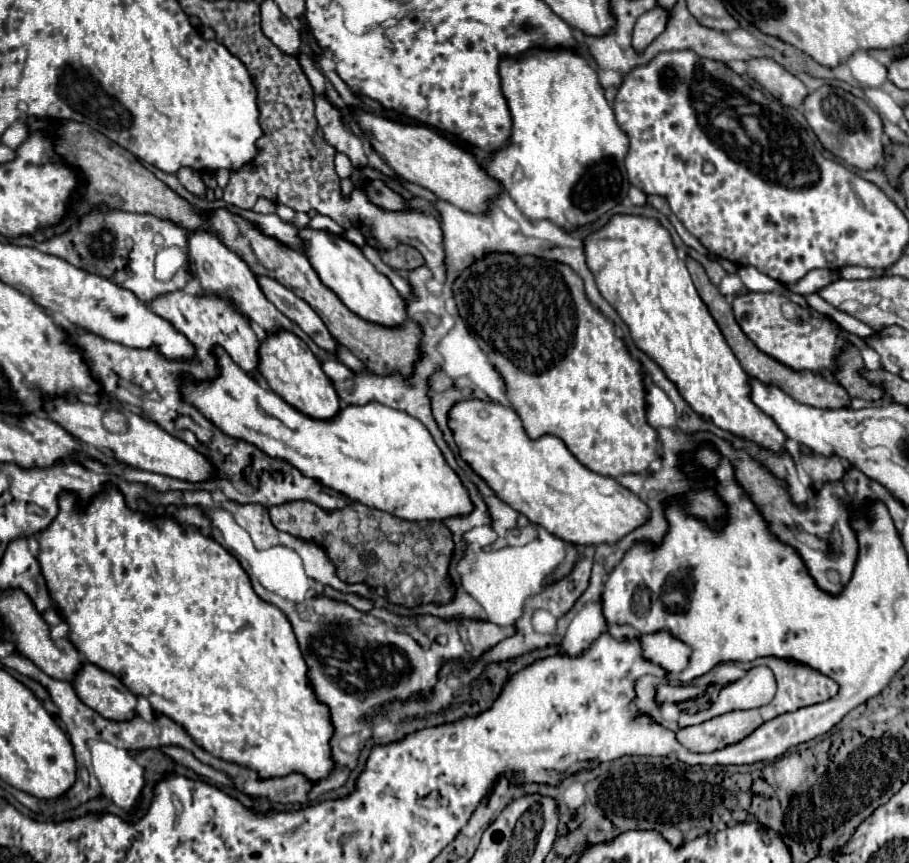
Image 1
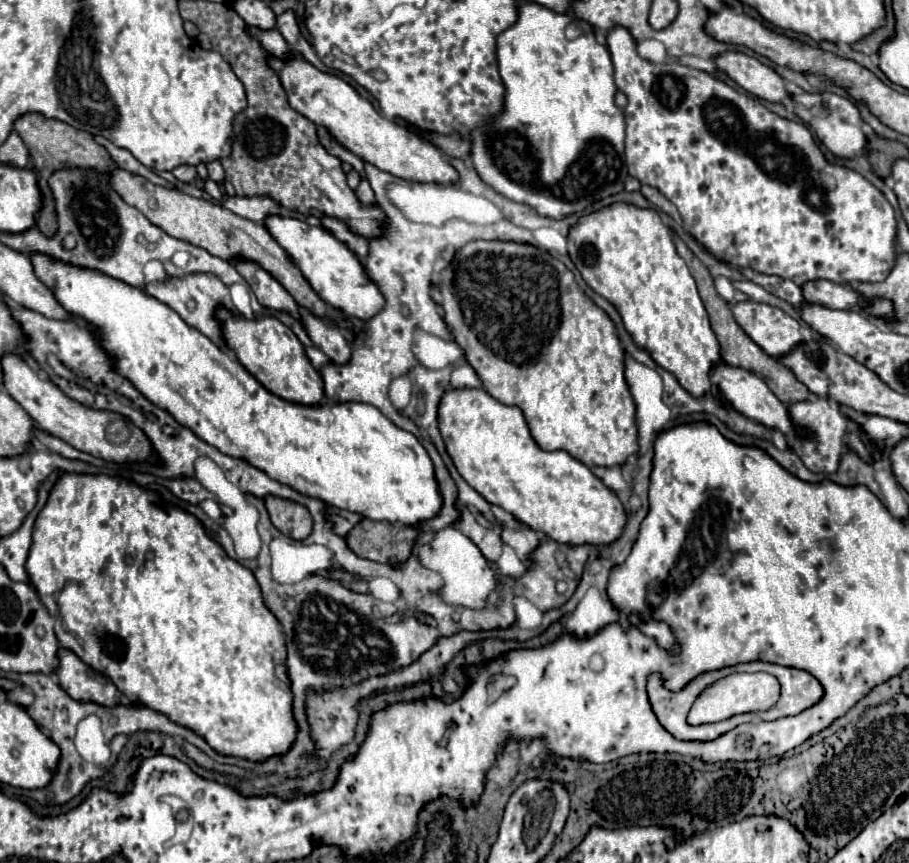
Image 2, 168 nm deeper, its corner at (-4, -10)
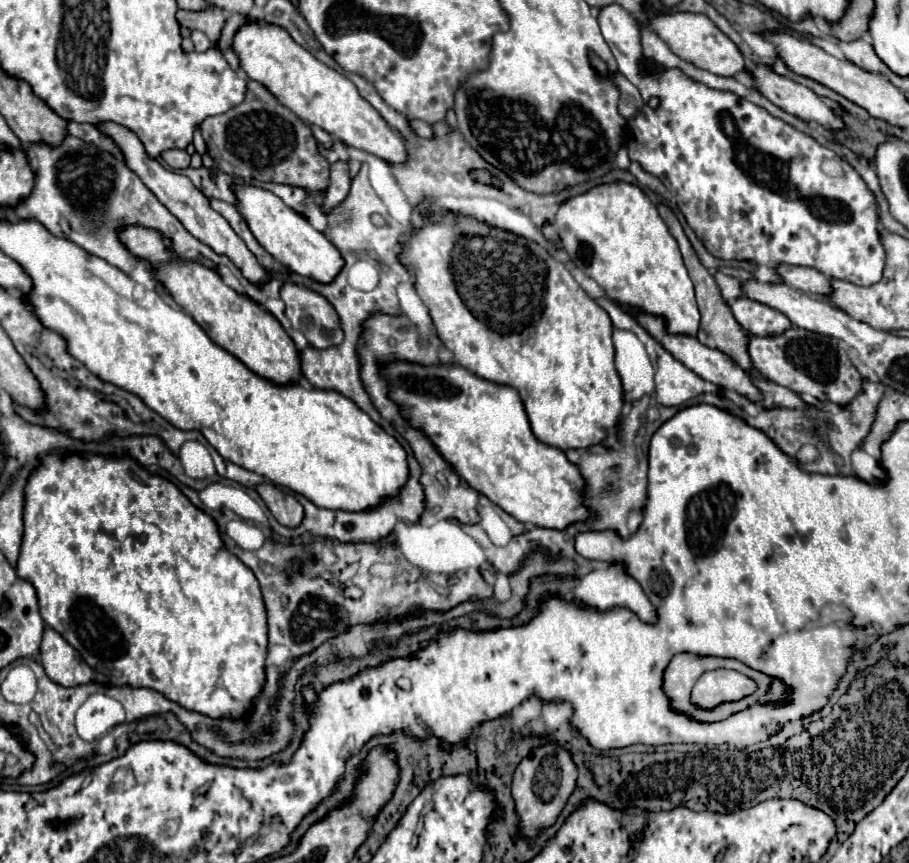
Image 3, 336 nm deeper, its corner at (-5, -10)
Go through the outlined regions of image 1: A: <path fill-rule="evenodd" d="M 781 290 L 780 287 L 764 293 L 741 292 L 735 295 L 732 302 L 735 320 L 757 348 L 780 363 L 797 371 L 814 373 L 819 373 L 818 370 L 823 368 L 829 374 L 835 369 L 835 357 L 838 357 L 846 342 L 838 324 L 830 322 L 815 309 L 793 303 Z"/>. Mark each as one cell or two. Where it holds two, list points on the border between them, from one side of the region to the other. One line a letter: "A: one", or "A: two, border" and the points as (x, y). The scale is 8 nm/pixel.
A: one

